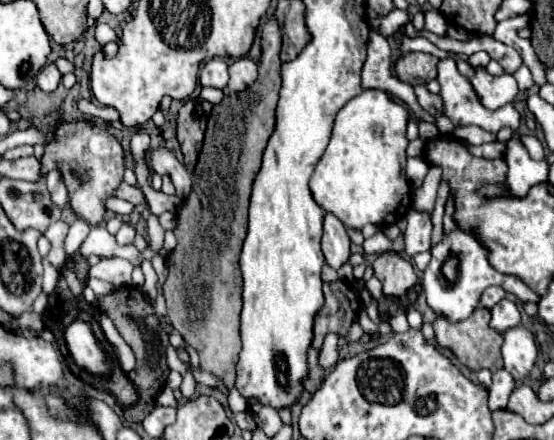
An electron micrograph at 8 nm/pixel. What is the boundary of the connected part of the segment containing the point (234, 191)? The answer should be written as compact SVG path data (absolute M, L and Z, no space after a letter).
M270 19L262 27L262 57L258 63L258 81L242 93L232 93L222 99L222 103L214 105L212 115L208 119L208 129L204 137L204 147L198 157L198 165L194 169L194 185L190 197L184 201L178 213L178 227L174 229L178 237L178 245L172 255L166 259L168 279L164 283L166 311L178 333L182 333L184 341L190 343L200 357L200 369L216 375L226 389L234 387L236 377L236 361L240 353L240 315L242 310L242 287L239 259L242 241L248 231L248 209L250 191L256 173L262 165L262 153L276 125L276 103L282 87L280 77L280 47L282 33L276 19Z

